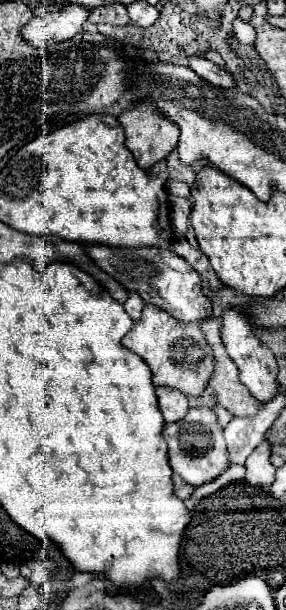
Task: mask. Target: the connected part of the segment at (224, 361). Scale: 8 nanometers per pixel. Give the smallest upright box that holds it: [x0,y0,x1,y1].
[200,316,263,416]

